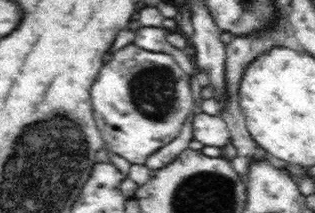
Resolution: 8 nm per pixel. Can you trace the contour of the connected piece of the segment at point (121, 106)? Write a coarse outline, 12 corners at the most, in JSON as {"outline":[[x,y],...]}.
{"outline":[[130,44],[101,68],[105,150],[143,164],[195,108],[169,54]]}

